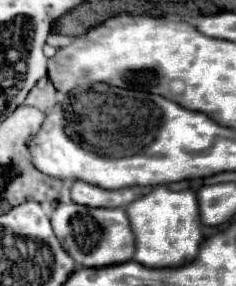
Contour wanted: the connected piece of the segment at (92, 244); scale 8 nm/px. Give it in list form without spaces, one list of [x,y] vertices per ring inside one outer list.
[[[62,200],[52,212],[52,228],[60,238],[62,248],[74,258],[80,268],[106,268],[134,258],[136,238],[122,208],[88,208],[74,204],[72,200]]]

